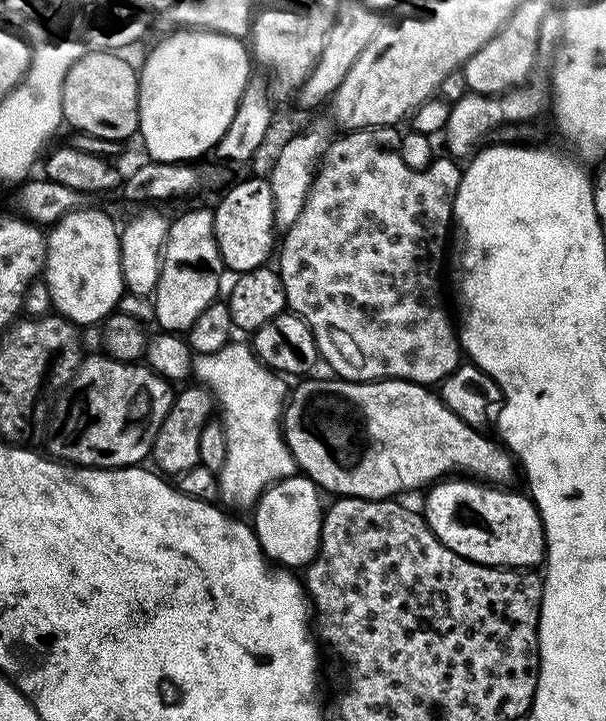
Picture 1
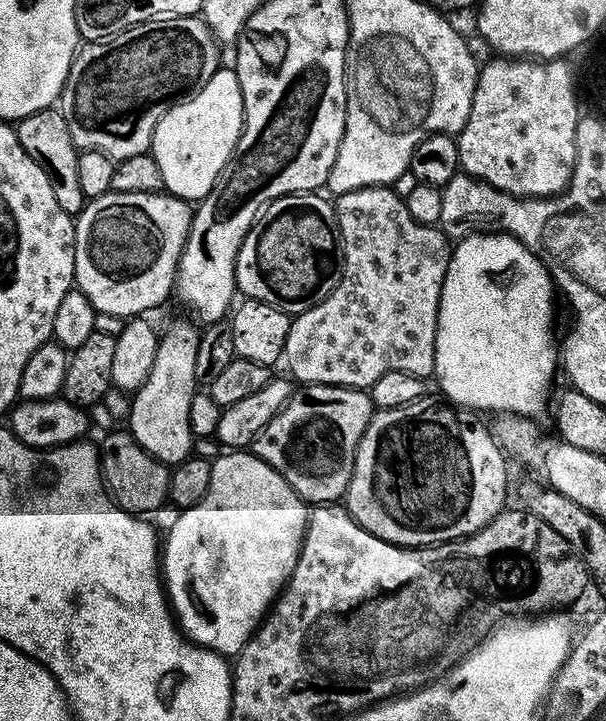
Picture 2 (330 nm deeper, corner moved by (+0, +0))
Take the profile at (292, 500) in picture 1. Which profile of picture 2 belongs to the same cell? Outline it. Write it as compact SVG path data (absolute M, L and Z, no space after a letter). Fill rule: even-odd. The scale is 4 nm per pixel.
M228 450L217 460L211 461L212 473L210 486L206 494L193 508L185 508L179 513L180 517L172 524L168 537L162 540L162 583L170 605L170 611L185 636L201 648L208 648L211 652L219 652L225 658L235 657L248 644L248 639L260 627L265 616L268 615L275 599L284 591L284 585L292 577L294 566L300 557L300 547L304 541L304 531L308 529L309 505L300 499L295 490L284 480L279 472L264 460L259 460L255 454L248 450ZM196 600L208 611L208 620L196 620Z

